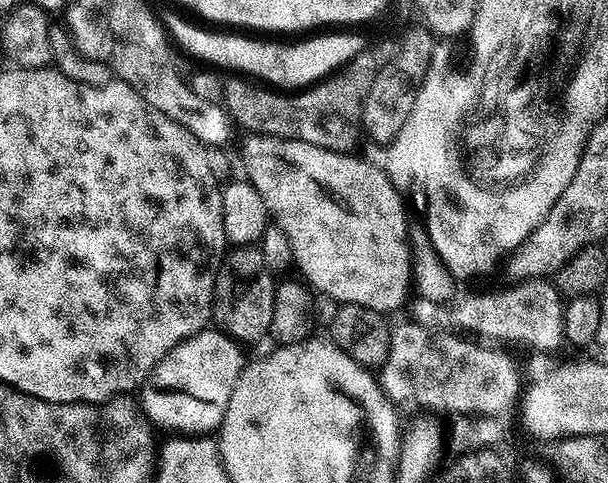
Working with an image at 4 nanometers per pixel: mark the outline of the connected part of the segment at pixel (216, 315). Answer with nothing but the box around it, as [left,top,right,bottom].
[212,245,277,344]

